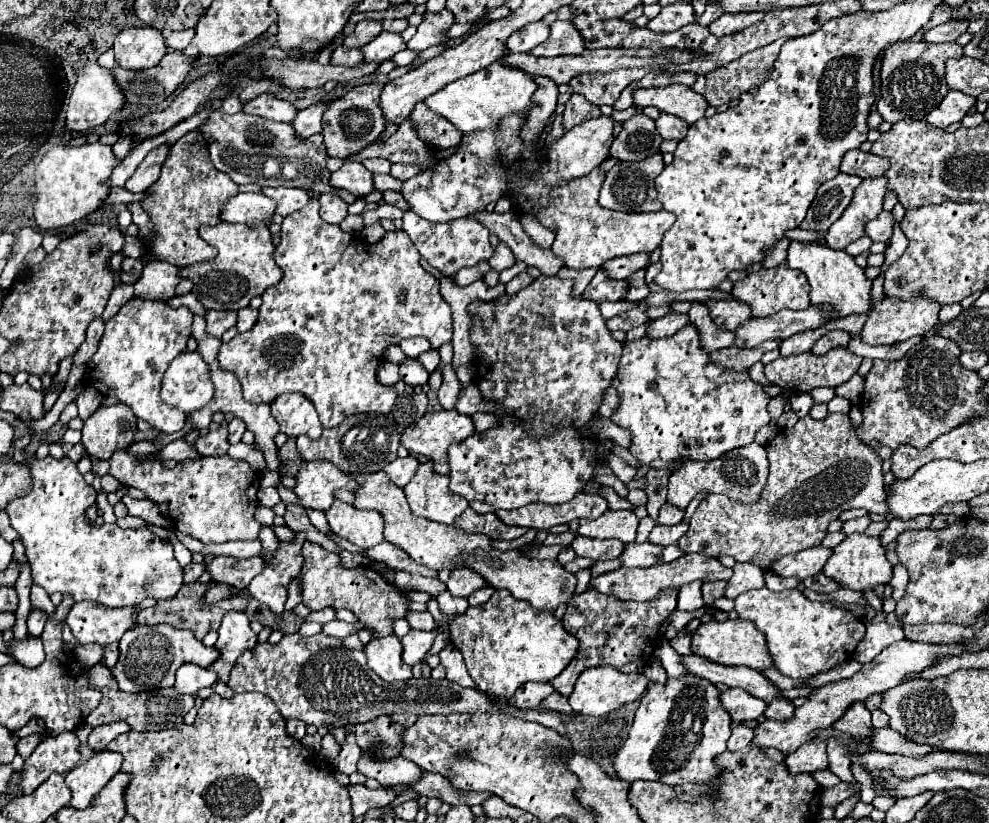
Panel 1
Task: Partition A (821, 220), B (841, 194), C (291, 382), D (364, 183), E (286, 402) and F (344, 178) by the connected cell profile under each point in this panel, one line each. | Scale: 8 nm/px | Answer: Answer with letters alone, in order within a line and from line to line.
A B
C
D F
E

